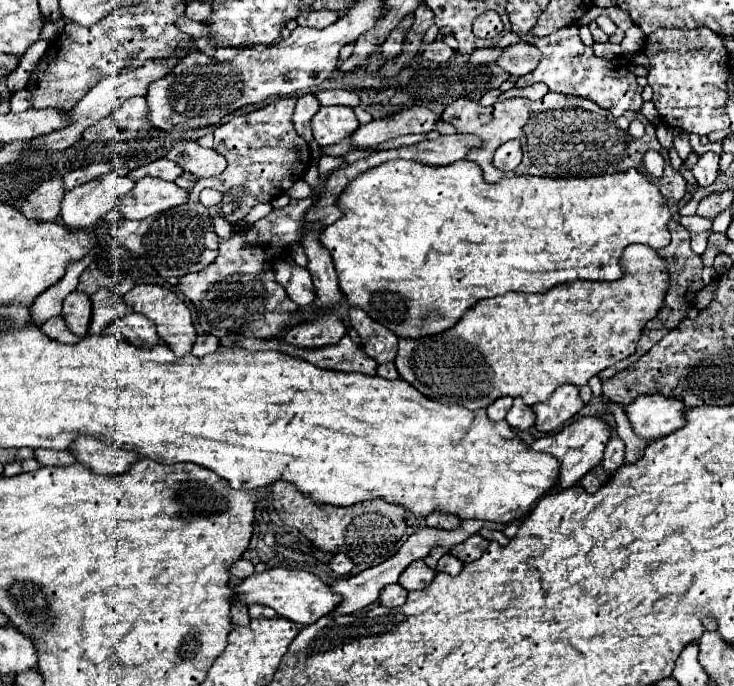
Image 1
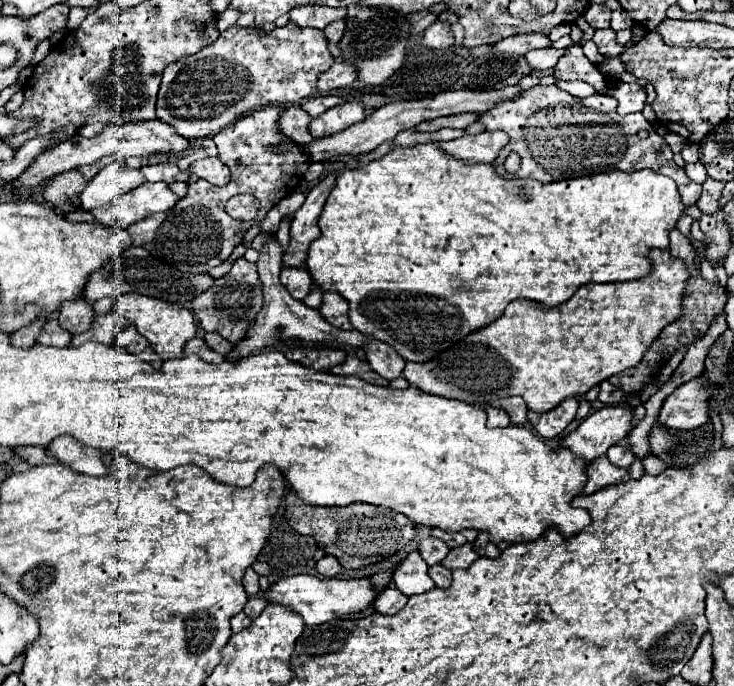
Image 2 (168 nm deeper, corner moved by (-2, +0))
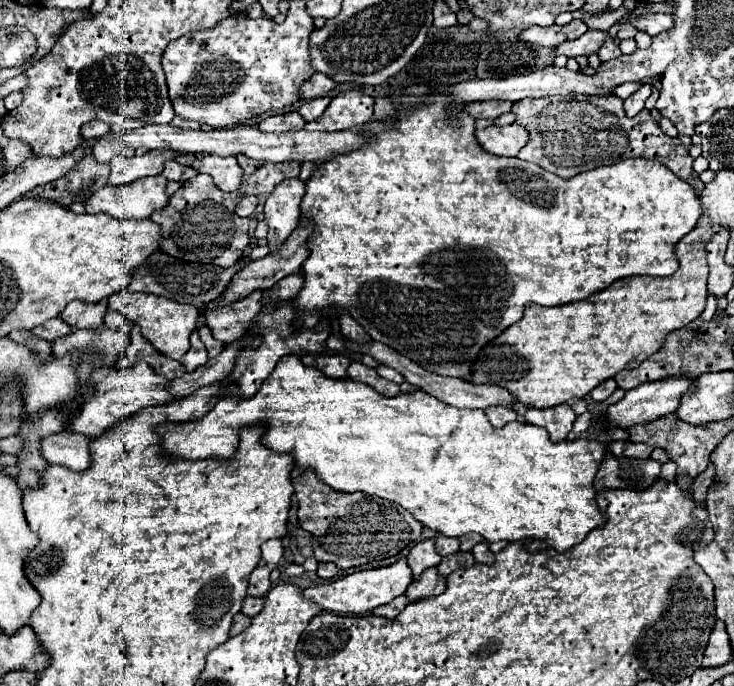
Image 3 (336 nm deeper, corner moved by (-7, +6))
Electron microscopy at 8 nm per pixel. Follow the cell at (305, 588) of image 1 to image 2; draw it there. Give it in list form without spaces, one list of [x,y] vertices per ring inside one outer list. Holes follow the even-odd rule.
[[[306,574],[280,578],[266,592],[268,602],[292,608],[296,614],[302,616],[306,626],[324,624],[324,622],[328,622],[332,618],[338,618],[338,616],[344,616],[344,614],[362,612],[362,610],[366,610],[374,602],[376,596],[378,594],[370,588],[368,578],[338,580],[338,578],[316,578],[316,576],[306,576]]]

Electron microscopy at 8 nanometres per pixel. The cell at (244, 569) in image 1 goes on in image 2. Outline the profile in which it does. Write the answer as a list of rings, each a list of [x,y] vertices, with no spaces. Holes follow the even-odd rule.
[[[248,568],[248,570],[244,572],[242,584],[244,584],[244,590],[246,590],[248,594],[258,594],[258,592],[260,592],[260,586],[258,586],[258,574],[254,572],[254,568]]]

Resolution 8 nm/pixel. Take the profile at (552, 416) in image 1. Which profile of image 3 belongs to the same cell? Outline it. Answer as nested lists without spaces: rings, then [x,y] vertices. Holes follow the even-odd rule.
[[[559,404],[553,408],[529,408],[525,414],[527,424],[543,426],[549,432],[551,442],[563,442],[567,434],[571,432],[571,426],[575,422],[575,412],[569,404]]]

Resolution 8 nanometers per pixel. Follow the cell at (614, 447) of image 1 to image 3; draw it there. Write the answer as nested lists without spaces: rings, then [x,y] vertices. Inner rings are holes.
[[[613,442],[609,446],[609,452],[615,454],[617,458],[619,456],[625,456],[625,458],[649,458],[653,448],[647,446],[647,444],[633,444],[633,442]]]

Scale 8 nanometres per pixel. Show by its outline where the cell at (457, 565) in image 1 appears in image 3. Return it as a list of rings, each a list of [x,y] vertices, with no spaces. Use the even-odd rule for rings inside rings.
[[[427,568],[417,580],[413,580],[405,592],[409,602],[417,602],[417,600],[425,600],[431,596],[437,596],[439,592],[443,592],[447,588],[447,580],[443,576],[439,576],[437,568]]]

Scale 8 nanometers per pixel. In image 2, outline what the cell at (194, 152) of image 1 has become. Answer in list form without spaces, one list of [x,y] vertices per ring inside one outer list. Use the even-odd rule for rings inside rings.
[[[218,158],[196,160],[196,162],[192,162],[192,166],[188,168],[188,172],[192,172],[198,178],[204,178],[204,180],[216,184],[216,186],[224,186],[224,184],[230,182],[230,170]]]

